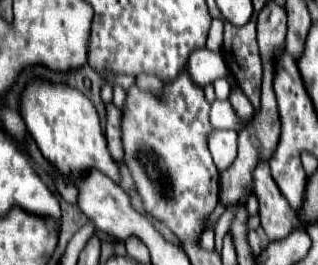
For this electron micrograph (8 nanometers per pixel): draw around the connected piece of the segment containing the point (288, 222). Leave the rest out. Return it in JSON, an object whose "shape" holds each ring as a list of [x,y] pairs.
{"shape":[[[258,165],[258,169],[254,169],[254,195],[258,197],[260,221],[270,241],[286,237],[294,227],[300,225],[294,209],[274,183],[268,165]]]}

